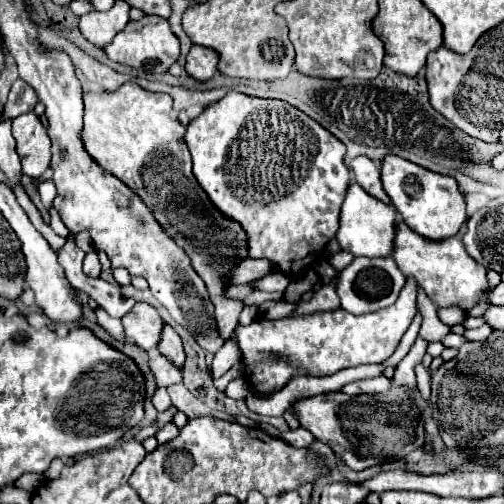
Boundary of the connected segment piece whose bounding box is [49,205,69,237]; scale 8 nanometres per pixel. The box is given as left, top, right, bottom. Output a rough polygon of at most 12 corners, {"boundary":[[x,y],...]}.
{"boundary":[[53,205],[49,226],[60,237],[68,237],[64,225]]}

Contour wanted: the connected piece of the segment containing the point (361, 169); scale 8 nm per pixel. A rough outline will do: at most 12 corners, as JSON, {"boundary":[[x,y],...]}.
{"boundary":[[368,157],[350,163],[354,179],[382,203],[390,197],[382,189],[380,171]]}

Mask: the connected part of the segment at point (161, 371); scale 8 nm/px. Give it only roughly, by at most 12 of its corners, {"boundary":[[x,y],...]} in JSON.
{"boundary":[[158,351],[150,355],[148,365],[156,387],[182,381],[176,371]]}

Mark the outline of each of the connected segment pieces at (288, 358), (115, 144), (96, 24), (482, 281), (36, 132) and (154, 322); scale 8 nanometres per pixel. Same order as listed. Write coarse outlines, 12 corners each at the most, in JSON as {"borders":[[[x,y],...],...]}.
{"borders":[[[416,281],[374,313],[336,309],[236,329],[246,379],[384,363],[416,311]],[[82,93],[84,149],[136,191],[204,279],[218,333],[244,231],[192,175],[172,97]],[[128,3],[82,15],[84,39],[104,47],[130,21]],[[400,223],[392,259],[438,307],[490,295],[458,237],[430,241]],[[36,113],[12,119],[22,173],[50,165],[50,139]],[[148,303],[122,317],[128,339],[144,351],[158,345],[164,319]]]}

